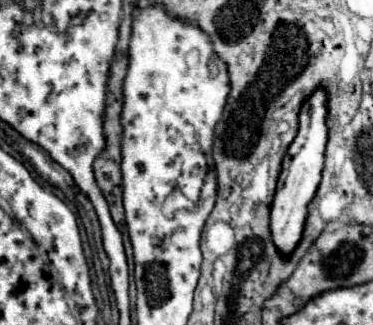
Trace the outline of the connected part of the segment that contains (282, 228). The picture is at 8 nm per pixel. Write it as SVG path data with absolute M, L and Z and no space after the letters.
M319 87L303 105L301 115L299 115L299 133L291 147L285 153L283 159L283 169L277 181L277 193L273 199L271 207L271 237L275 247L279 247L279 255L289 257L291 251L299 245L301 233L303 233L303 223L307 219L307 205L313 199L319 179L321 179L321 169L323 169L323 153L325 153L325 143L327 143L327 93L323 87Z

